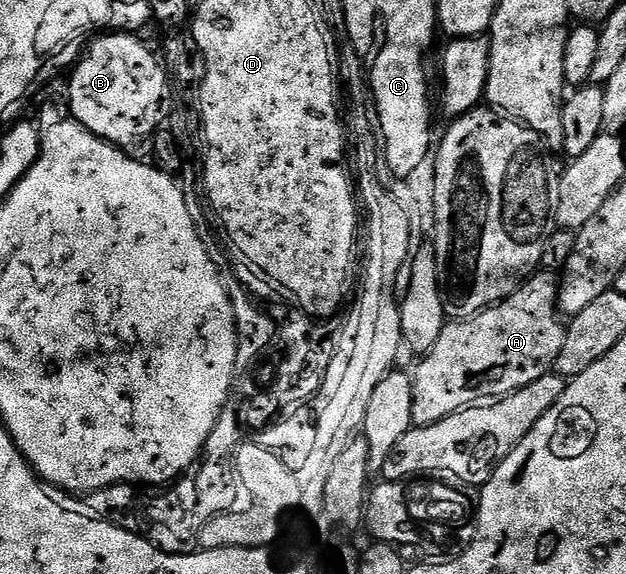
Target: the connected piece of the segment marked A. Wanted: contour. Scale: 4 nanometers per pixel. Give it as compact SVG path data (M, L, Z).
M538 269L510 298L481 310L470 318L446 321L435 348L420 359L417 371L412 371L413 403L411 416L414 426L430 426L467 406L482 400L493 400L498 396L514 394L519 388L539 380L539 376L550 373L563 352L566 323L557 309L557 287L559 278L552 270Z

